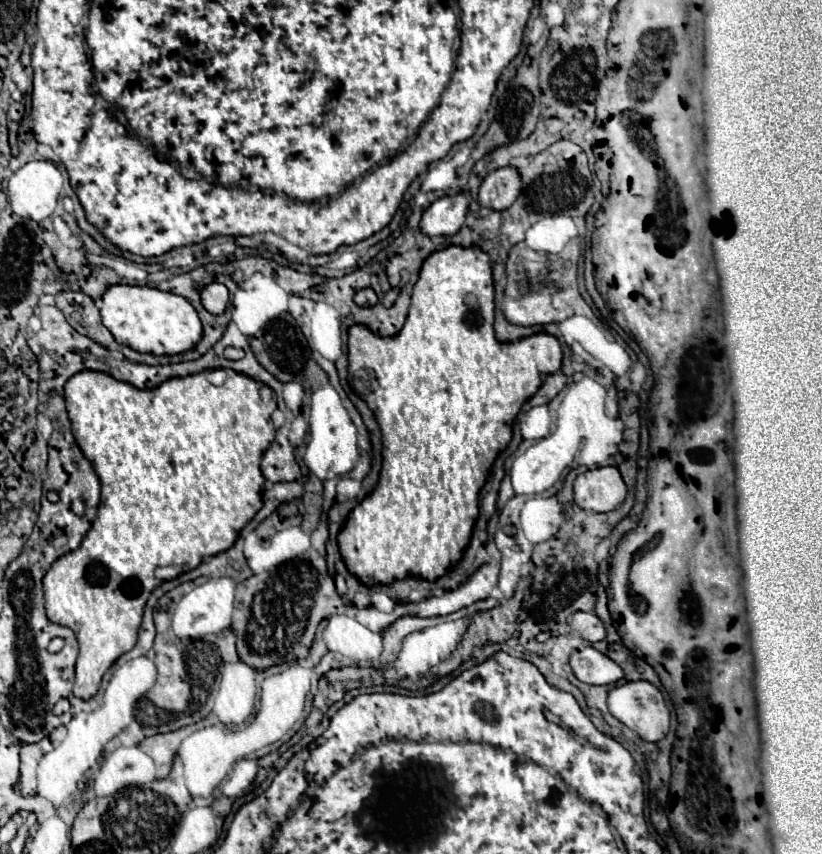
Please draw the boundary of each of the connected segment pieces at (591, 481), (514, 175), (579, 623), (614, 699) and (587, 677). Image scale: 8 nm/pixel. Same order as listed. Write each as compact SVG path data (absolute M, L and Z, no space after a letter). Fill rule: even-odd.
M614 466L594 468L574 480L574 502L584 510L612 512L626 498L626 484Z
M498 168L490 172L478 192L480 206L492 208L492 210L506 210L514 204L514 200L522 192L522 178L516 168Z
M576 612L572 616L572 630L576 630L588 642L600 642L606 638L602 620L594 612Z
M626 682L626 684L614 686L608 692L608 708L614 718L618 718L624 726L634 730L646 742L658 742L670 730L670 712L664 704L660 690L650 682Z
M592 646L576 650L570 656L570 666L574 670L574 676L584 684L616 684L624 676L622 668L616 662L612 662Z

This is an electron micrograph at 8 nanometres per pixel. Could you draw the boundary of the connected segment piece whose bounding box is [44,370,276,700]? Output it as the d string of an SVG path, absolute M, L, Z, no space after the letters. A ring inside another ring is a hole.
M82 370L82 372L74 374L66 382L64 392L66 392L66 410L68 410L68 416L72 418L74 438L76 438L80 450L90 460L90 464L94 466L94 470L96 470L96 474L100 478L102 496L100 496L98 516L96 516L92 528L88 530L88 534L82 538L82 544L76 550L60 556L50 566L50 570L46 572L46 576L44 576L44 598L46 598L46 614L48 614L48 618L52 622L56 622L56 624L68 626L78 638L79 652L78 662L75 664L74 696L88 700L98 692L100 680L102 680L104 672L114 664L114 660L120 654L132 650L132 646L136 644L136 636L138 636L138 628L140 628L140 622L142 622L144 604L146 604L152 588L158 584L158 580L154 580L154 575L162 581L172 580L182 573L182 568L188 572L188 570L196 568L202 562L202 558L214 556L218 552L228 550L236 542L238 532L260 510L260 506L262 506L262 488L264 488L264 476L260 472L260 458L262 458L264 450L270 446L270 442L274 440L274 434L276 434L276 430L272 426L272 418L270 418L272 412L276 410L276 395L275 393L272 394L270 388L265 386L264 383L258 382L258 380L254 380L254 378L246 376L246 374L238 374L234 370L228 370L228 378L226 378L226 382L222 386L210 384L204 378L204 374L200 372L200 374L182 376L182 378L168 378L160 386L150 388L150 390L140 390L140 388L128 384L128 382L120 382L120 380L112 378L106 372ZM260 388L269 389L269 392L265 392L265 398L260 396Z

